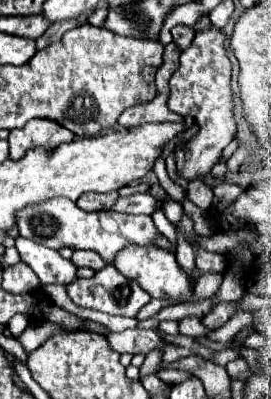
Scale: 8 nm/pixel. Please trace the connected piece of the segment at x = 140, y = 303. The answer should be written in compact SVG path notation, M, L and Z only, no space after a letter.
M110 263L104 269L96 271L92 279L76 279L76 281L72 281L68 285L68 293L70 293L72 301L76 305L80 305L80 307L104 311L108 315L124 315L124 317L134 317L150 301L150 295L134 279L126 279Z

